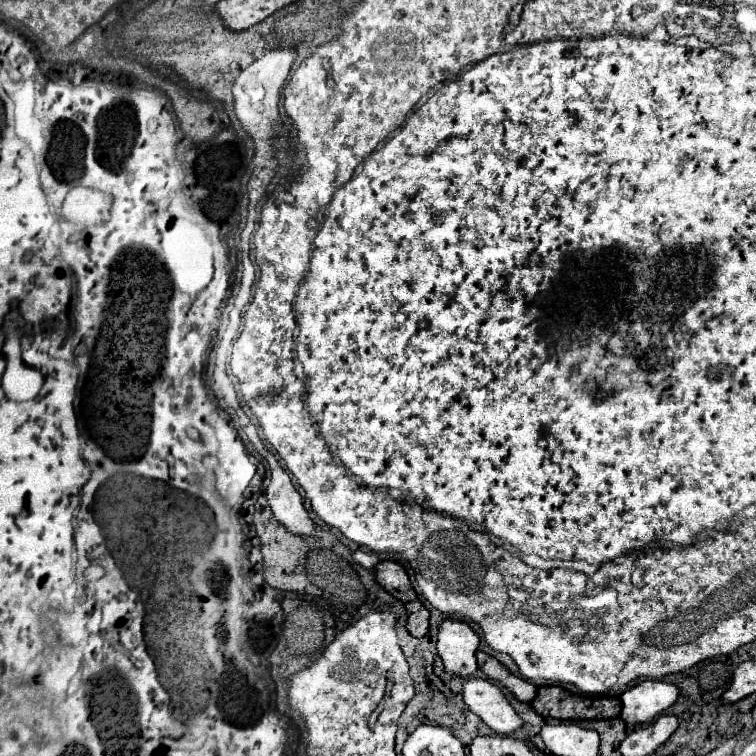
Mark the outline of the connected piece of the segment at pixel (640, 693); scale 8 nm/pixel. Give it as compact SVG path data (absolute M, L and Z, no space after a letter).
M642 681L622 693L620 719L628 725L650 723L670 709L680 695L680 689L666 681Z

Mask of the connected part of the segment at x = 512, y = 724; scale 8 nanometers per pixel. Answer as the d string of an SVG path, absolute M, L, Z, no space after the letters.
M474 677L464 681L464 703L498 735L512 735L524 727L522 717L514 711L504 693L490 681Z

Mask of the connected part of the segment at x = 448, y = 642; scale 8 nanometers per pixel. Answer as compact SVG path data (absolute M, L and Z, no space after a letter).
M444 621L438 631L438 655L448 673L472 677L478 669L476 651L480 637L464 621Z

